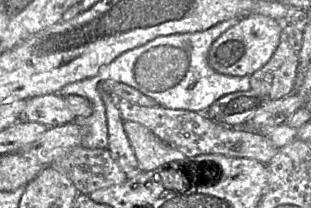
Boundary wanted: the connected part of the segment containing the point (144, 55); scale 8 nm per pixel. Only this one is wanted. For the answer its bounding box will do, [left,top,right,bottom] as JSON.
[58,19,251,149]

